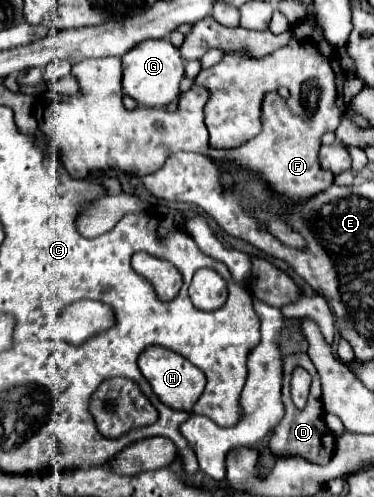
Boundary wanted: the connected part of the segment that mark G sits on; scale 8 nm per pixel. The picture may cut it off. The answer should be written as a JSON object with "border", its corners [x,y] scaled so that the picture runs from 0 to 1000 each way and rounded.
{"border":[[[401,78],[364,91],[337,115],[326,115],[326,171],[337,191],[364,207],[396,215],[444,215],[476,195],[476,171],[492,155],[492,127],[481,103],[449,78]]]}

